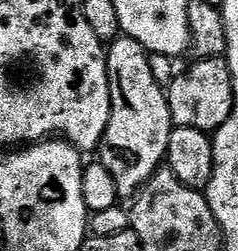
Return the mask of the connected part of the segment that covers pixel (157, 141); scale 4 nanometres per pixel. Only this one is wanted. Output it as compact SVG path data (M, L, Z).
M124 36L108 43L105 55L111 88L111 120L99 147L99 160L115 179L118 195L126 200L132 199L149 183L152 174L162 169L174 128L169 95L166 87L155 80L149 55L143 44Z

